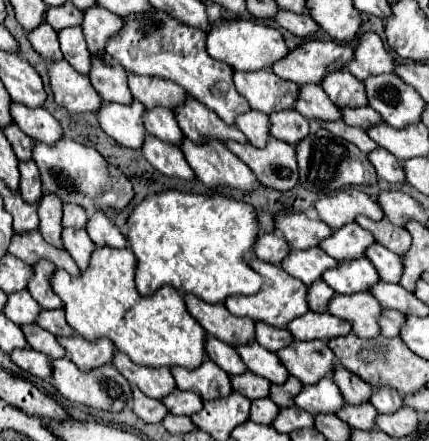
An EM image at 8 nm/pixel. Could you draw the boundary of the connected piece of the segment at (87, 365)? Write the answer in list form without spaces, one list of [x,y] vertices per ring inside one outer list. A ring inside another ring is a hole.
[[[71,336],[71,338],[57,338],[59,344],[67,350],[71,362],[79,368],[89,372],[91,368],[101,368],[105,364],[113,362],[115,356],[115,346],[111,340],[97,340],[97,342],[87,342],[83,336]]]

